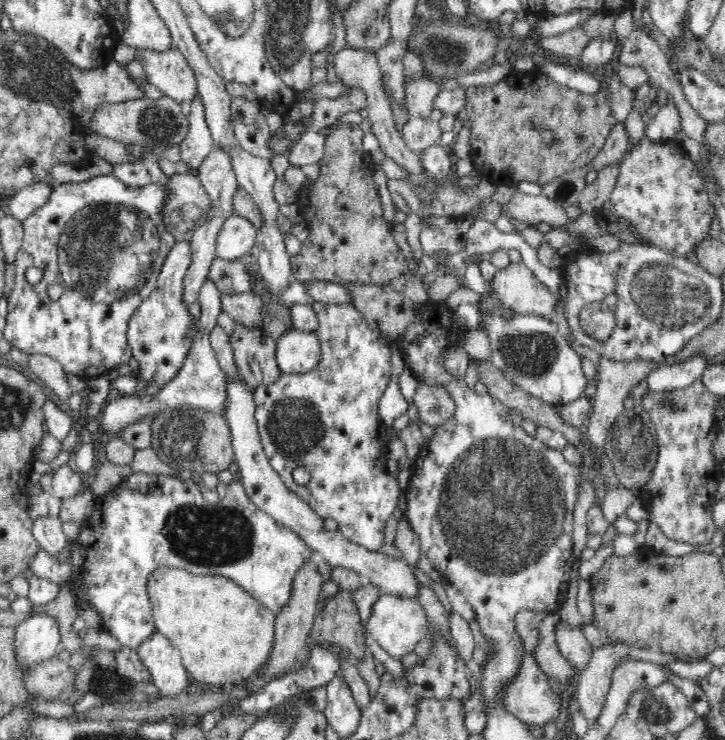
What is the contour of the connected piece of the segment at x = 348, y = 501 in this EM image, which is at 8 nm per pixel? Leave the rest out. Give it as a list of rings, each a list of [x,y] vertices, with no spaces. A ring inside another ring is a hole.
[[[315,302],[312,306],[312,311],[316,316],[316,339],[320,348],[318,364],[315,365],[310,372],[304,373],[292,373],[292,374],[281,374],[277,377],[277,380],[271,382],[271,384],[262,384],[262,386],[253,388],[253,396],[255,401],[255,419],[257,422],[259,437],[263,444],[263,450],[271,467],[280,475],[285,485],[298,495],[303,500],[310,510],[314,511],[314,514],[318,515],[319,518],[332,518],[338,523],[338,532],[346,540],[350,540],[360,547],[364,547],[371,551],[378,551],[386,542],[384,532],[386,531],[387,520],[393,516],[394,510],[398,507],[398,496],[400,496],[400,486],[396,482],[396,477],[390,476],[384,468],[384,464],[387,463],[387,458],[384,458],[384,450],[378,450],[382,448],[384,444],[380,442],[382,436],[378,434],[380,432],[380,414],[378,413],[378,405],[384,391],[386,390],[392,372],[390,368],[390,345],[382,344],[378,341],[379,333],[373,330],[367,321],[363,318],[363,315],[350,305],[332,305]],[[296,466],[304,466],[311,474],[311,479],[307,485],[300,486],[292,477],[292,470]]]

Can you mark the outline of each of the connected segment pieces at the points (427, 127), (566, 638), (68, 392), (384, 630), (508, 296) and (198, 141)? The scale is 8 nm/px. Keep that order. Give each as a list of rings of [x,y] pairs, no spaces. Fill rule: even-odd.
[[[410,116],[401,130],[407,147],[418,155],[421,155],[428,146],[439,144],[442,133],[438,122],[430,119],[430,116]]]
[[[560,621],[555,626],[555,639],[560,652],[577,672],[588,666],[593,649],[582,634],[582,626],[570,627],[568,623]]]
[[[40,353],[29,355],[29,367],[40,378],[45,391],[62,406],[66,406],[73,392],[62,365],[54,358]]]
[[[380,594],[372,606],[367,624],[368,631],[374,637],[374,642],[378,643],[378,646],[382,647],[382,650],[386,651],[390,656],[400,660],[406,654],[419,650],[421,643],[423,643],[423,634],[426,633],[426,620],[428,619],[429,616],[418,599]]]
[[[511,262],[507,268],[498,270],[490,286],[503,309],[544,319],[552,319],[556,314],[553,294],[523,262]]]
[[[196,96],[192,102],[186,105],[186,109],[190,126],[186,138],[180,144],[180,152],[185,164],[190,166],[192,174],[196,175],[199,166],[213,149],[214,141],[206,117],[204,117],[202,100]]]

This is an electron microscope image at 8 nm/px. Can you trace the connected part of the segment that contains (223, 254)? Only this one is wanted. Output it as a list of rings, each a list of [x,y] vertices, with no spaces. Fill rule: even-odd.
[[[233,213],[224,221],[217,236],[216,257],[224,261],[240,260],[254,247],[257,228]]]

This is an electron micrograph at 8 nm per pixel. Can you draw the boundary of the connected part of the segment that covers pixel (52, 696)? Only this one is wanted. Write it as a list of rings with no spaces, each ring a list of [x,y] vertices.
[[[54,657],[28,672],[28,678],[23,683],[29,696],[53,701],[58,699],[61,692],[73,686],[77,674],[67,665],[67,661]]]

